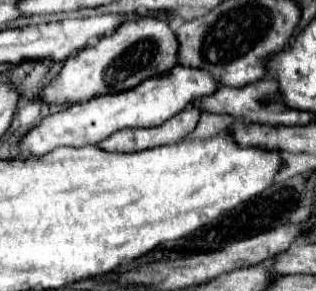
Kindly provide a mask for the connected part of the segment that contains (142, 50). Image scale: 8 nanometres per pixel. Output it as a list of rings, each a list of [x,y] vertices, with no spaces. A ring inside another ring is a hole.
[[[144,17],[122,23],[114,33],[100,37],[96,45],[88,45],[74,57],[64,61],[60,75],[40,91],[40,97],[48,103],[78,103],[88,101],[94,95],[120,93],[136,87],[148,77],[162,75],[178,63],[178,37],[164,19]]]

